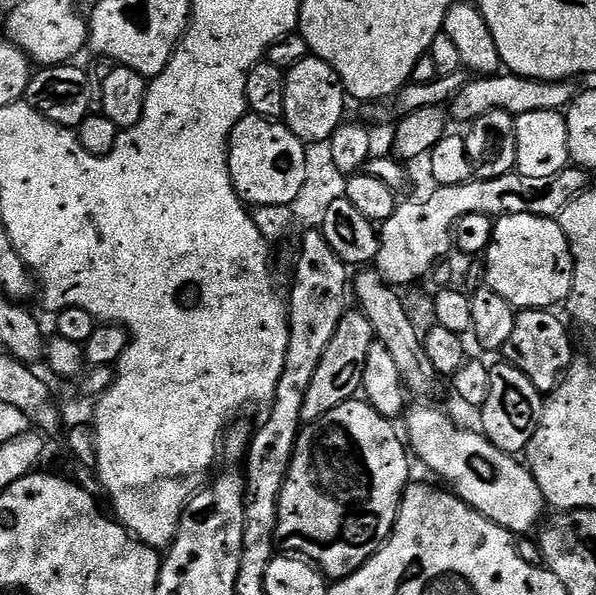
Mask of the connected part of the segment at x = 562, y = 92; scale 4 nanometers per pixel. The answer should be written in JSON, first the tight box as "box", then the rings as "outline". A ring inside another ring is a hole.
{"box":[449,72,576,124],"outline":[[[500,72],[490,76],[479,76],[468,81],[463,91],[450,103],[449,110],[459,122],[464,124],[485,116],[494,110],[505,110],[508,114],[516,116],[525,112],[549,112],[550,110],[566,111],[575,100],[576,87],[570,81],[542,82],[532,78],[518,78],[510,72]]]}

